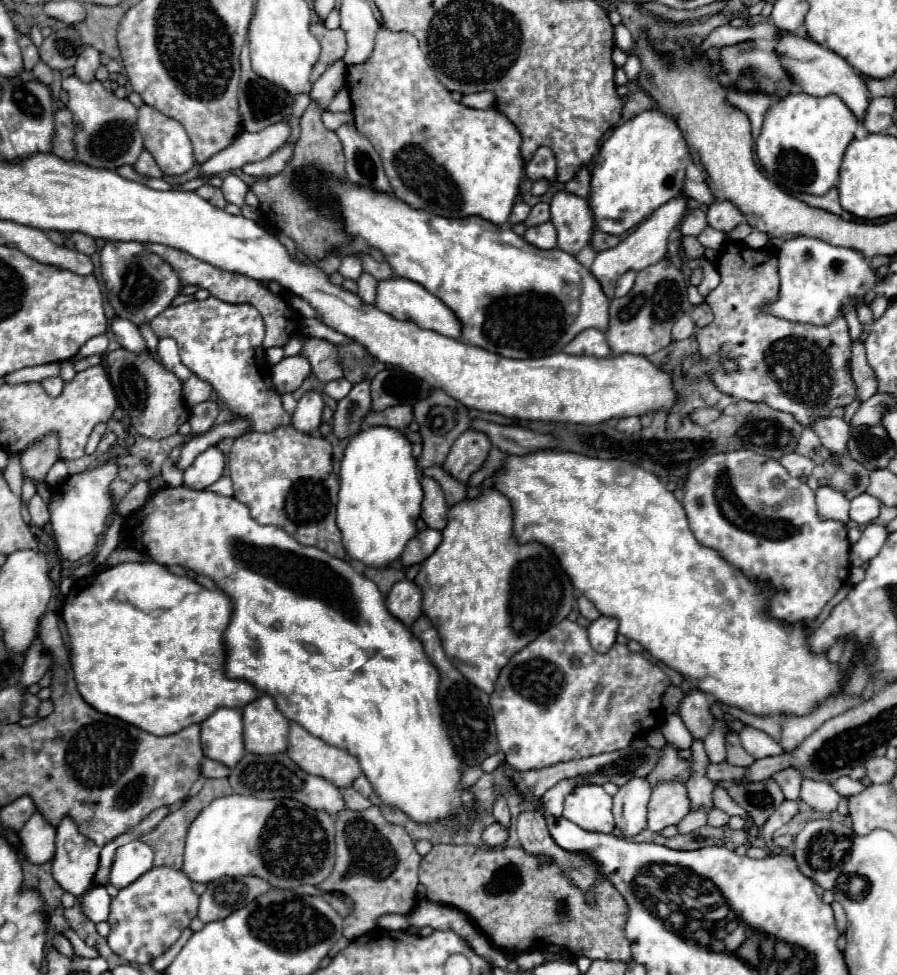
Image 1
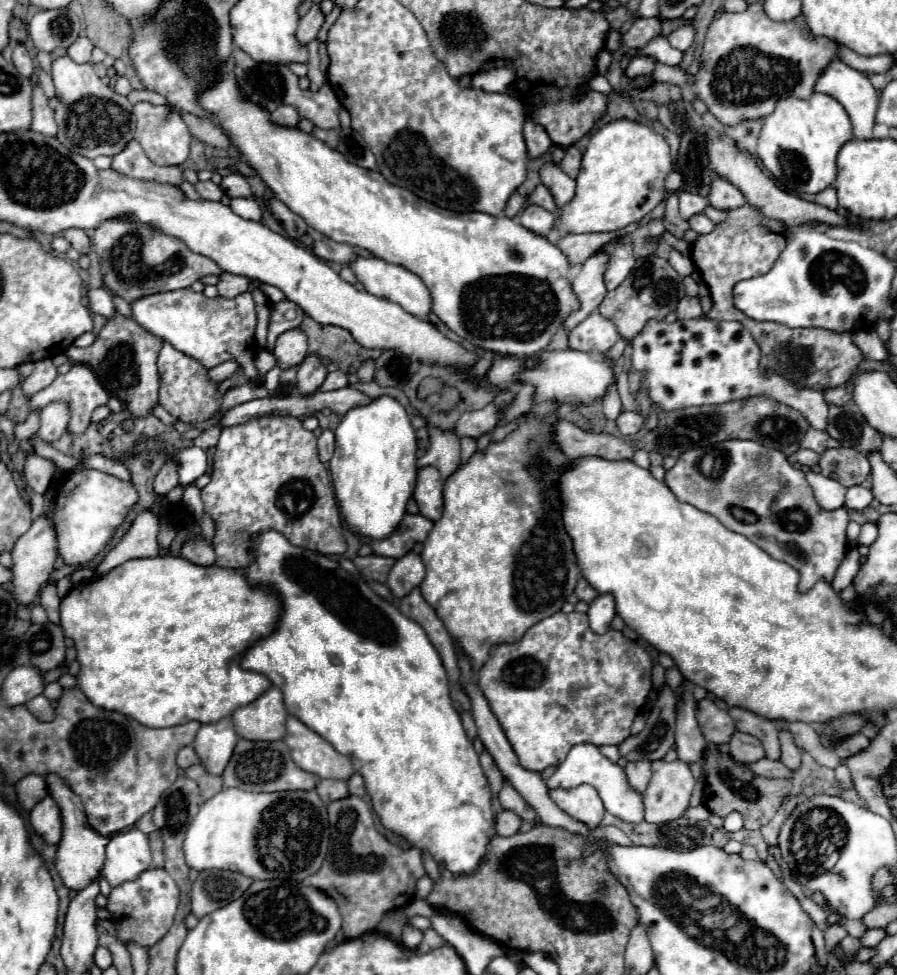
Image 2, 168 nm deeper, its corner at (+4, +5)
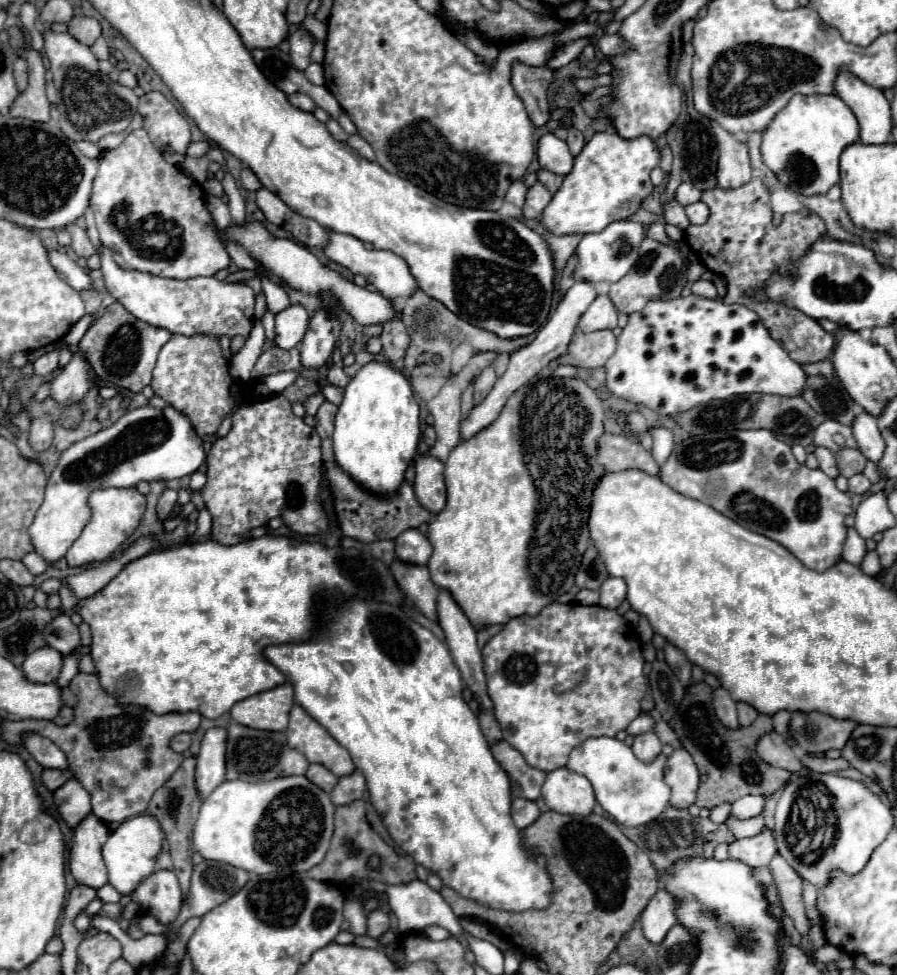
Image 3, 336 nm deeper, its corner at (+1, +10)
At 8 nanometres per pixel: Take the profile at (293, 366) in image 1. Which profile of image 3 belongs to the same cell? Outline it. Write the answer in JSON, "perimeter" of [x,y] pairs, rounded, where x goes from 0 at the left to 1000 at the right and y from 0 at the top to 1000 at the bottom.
{"perimeter":[[[324,312],[307,322],[307,353],[311,357],[329,357],[338,349],[344,332],[344,322],[336,312]]]}

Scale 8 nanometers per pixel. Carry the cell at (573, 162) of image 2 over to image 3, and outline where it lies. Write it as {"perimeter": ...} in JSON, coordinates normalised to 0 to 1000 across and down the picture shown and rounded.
{"perimeter":[[[634,131],[634,139],[632,139],[632,148],[637,152],[637,158],[643,160],[648,156],[648,152],[652,150],[652,144],[650,144],[650,137],[643,133],[643,131]]]}

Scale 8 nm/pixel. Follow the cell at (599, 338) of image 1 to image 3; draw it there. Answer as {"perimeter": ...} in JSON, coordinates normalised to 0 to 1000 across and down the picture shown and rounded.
{"perimeter":[[[668,302],[645,326],[645,336],[650,341],[663,341],[672,336],[683,338],[686,334],[688,334],[688,316],[683,314],[677,302]]]}

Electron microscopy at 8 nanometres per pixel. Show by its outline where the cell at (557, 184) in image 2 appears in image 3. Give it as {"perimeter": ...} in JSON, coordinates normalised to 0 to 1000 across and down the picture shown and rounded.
{"perimeter":[[[614,135],[603,139],[603,144],[599,148],[599,162],[601,162],[601,168],[605,174],[614,174],[614,176],[625,178],[625,181],[637,176],[639,160],[632,152],[632,146],[621,142]]]}

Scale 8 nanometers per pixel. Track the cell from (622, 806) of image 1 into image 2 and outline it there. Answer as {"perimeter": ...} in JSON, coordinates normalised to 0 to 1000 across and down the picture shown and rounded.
{"perimeter":[[[711,781],[711,783],[700,783],[696,787],[696,793],[698,793],[698,799],[700,799],[700,805],[709,811],[709,813],[718,813],[718,809],[722,807],[722,801],[725,801],[725,783],[722,781]]]}

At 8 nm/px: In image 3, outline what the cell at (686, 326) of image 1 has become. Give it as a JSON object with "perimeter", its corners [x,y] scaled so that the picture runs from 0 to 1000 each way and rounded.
{"perimeter":[[[777,287],[770,291],[770,299],[777,304],[788,304],[788,306],[797,306],[799,304],[799,295],[793,287]]]}

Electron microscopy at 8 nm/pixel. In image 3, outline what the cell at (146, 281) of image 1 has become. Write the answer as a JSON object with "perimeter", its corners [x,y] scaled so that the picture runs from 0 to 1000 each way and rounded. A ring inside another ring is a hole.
{"perimeter":[[[148,133],[133,152],[115,156],[110,164],[110,176],[104,185],[101,211],[106,215],[106,228],[108,228],[113,248],[126,256],[128,269],[135,275],[151,275],[182,285],[208,287],[220,283],[237,283],[240,279],[258,271],[255,261],[244,244],[240,226],[229,211],[226,193],[215,183],[204,178],[197,170],[186,168],[179,156],[171,150],[162,133]],[[184,230],[202,230],[202,234],[197,234],[202,236],[202,240],[191,242]]]}

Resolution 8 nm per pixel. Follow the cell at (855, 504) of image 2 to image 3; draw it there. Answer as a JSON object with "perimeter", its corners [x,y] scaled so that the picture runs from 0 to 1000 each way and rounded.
{"perimeter":[[[951,486],[946,490],[946,505],[951,507],[962,507],[971,501],[971,494],[964,490],[964,486]]]}

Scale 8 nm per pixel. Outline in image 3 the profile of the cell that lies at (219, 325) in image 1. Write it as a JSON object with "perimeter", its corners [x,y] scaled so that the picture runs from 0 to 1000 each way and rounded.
{"perimeter":[[[113,252],[108,261],[113,265],[113,279],[119,299],[155,328],[206,345],[215,345],[217,341],[231,341],[240,345],[278,345],[280,332],[284,328],[284,299],[275,291],[246,289],[240,283],[211,287],[179,285],[157,277],[139,277],[130,273],[124,254],[119,252]]]}

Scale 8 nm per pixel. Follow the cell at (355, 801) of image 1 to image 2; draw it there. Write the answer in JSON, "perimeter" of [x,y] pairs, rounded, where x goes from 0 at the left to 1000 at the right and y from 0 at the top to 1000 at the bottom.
{"perimeter":[[[357,799],[352,811],[361,824],[370,824],[370,822],[377,822],[377,819],[384,819],[390,815],[388,803],[375,801],[375,799]]]}

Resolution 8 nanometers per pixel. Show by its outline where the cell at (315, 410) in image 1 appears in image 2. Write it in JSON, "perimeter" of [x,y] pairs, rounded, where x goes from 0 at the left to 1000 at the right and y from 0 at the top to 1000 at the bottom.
{"perimeter":[[[352,364],[341,366],[334,374],[332,374],[332,405],[350,405],[361,389],[363,389],[363,376],[359,374],[359,370]]]}

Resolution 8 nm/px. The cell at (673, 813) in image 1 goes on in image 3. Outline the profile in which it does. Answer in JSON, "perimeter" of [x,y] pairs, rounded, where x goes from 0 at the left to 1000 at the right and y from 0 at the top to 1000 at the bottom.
{"perimeter":[[[755,767],[746,775],[744,788],[741,788],[741,800],[750,810],[748,827],[766,831],[777,818],[779,792],[770,773],[764,767]]]}

